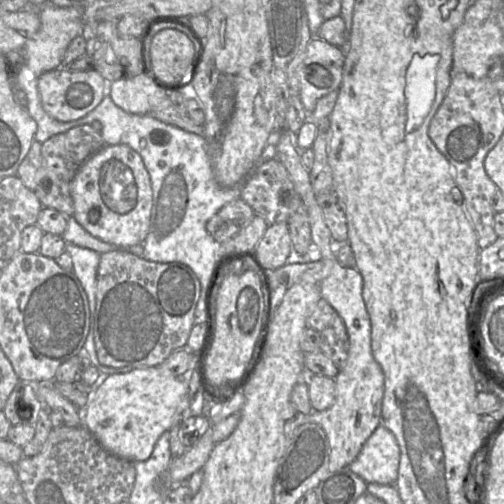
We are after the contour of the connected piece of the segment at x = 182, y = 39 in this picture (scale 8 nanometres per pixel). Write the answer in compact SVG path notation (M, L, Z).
M164 29L160 32L149 32L144 39L146 62L151 73L162 83L168 84L179 81L186 73L192 60L196 56L196 49L190 36L180 29Z

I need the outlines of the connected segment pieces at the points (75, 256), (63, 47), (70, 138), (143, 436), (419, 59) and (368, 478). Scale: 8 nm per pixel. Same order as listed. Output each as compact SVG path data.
M66 243L65 251L71 256L73 272L80 280L87 295L90 309L90 325L93 326L93 314L96 306L96 280L101 254L72 243Z
M51 3L41 6L38 16L41 26L38 32L28 39L22 48L24 64L36 76L62 67L62 60L71 41L82 35L84 28L84 11L86 8L57 7Z
M83 124L56 134L42 143L41 165L35 176L33 192L43 207L53 208L66 216L73 216L74 204L70 194L70 183L80 167L105 146L100 132L90 124Z
M159 365L137 367L132 371L113 375L104 375L99 371L99 378L92 387L87 404L80 409L82 425L107 451L130 462L148 459L160 435L189 418L189 392L186 382Z
M414 54L406 71L405 98L407 120L405 131L418 129L428 115L436 93L436 68L440 56Z
M381 423L364 443L349 468L366 483L395 485L399 462L400 449L397 439Z

